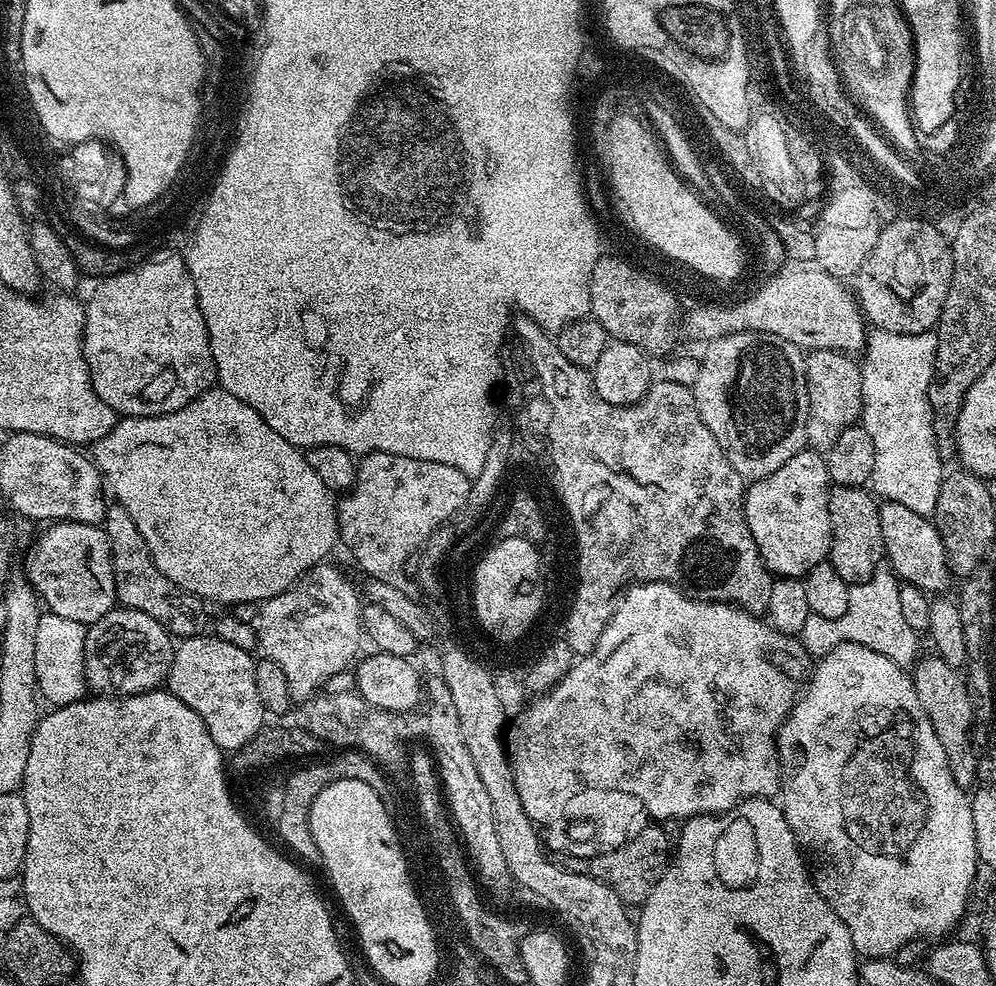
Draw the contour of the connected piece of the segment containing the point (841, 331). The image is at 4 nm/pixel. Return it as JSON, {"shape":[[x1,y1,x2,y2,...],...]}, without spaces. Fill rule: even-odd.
{"shape":[[783,265,760,289,743,297,737,308,730,309,730,312,748,312,748,318,754,320,745,331,774,334,802,350,834,349,845,354,863,351,868,330,853,291,849,287,847,289,841,279,817,267,802,266,794,268,794,271,791,268,791,265],[774,320,784,320,788,329,774,325]]}

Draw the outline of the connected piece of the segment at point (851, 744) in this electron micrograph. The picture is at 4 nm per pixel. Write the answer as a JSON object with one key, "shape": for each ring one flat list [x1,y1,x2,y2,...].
{"shape":[[839,644,832,652,823,653,821,660,824,661,815,665,803,689,802,698,797,699,776,736,776,749,780,751,782,769,784,817,810,865,812,881,818,894,826,898,834,914,838,914,838,918,842,918,842,922,850,930,850,938,857,953,864,958,892,958,901,950,907,949,913,943,911,940,916,940,919,936,947,937,947,932,963,918,964,911,968,908,972,883,976,880,976,868,978,869,972,802,969,793,960,788,958,782,954,782,952,767,942,750,942,742,938,742,938,734,934,734,934,726,916,693,913,677,905,669,899,668,890,658,857,644]]}

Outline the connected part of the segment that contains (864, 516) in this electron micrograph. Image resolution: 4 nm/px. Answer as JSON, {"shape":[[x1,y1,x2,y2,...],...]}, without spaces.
{"shape":[[838,484,828,493,828,509,832,531,832,548,828,551,828,560,849,586,866,582,886,560,877,497,867,487]]}

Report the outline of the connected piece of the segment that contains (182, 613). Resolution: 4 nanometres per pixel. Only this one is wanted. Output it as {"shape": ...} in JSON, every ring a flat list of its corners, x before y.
{"shape":[[112,502,104,509,102,527,110,542,112,551,112,569,116,583,117,601,125,608,142,610,142,614,150,614,165,630,176,638,187,638,197,631,196,604,197,597,187,593,162,570,152,565,152,555,148,553,142,534,138,534,138,526,134,526,134,518,118,502]]}

